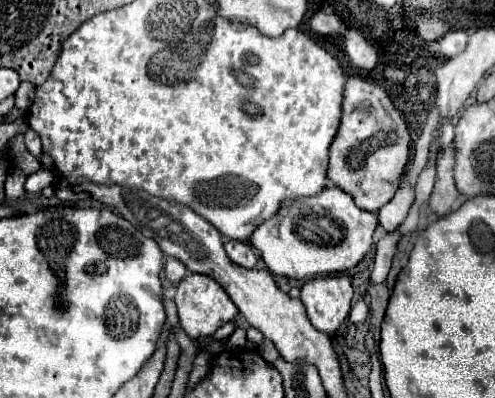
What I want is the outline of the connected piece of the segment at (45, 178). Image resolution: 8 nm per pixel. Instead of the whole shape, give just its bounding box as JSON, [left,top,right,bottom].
[26,168,58,192]

